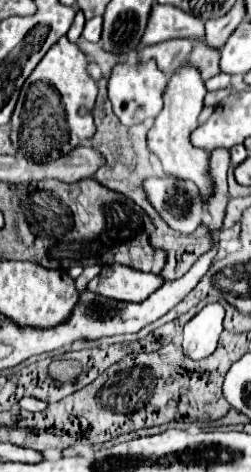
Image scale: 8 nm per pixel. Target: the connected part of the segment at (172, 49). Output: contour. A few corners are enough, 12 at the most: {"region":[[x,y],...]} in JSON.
{"region":[[192,38],[144,46],[140,60],[156,58],[164,74],[174,74],[192,50]]}

